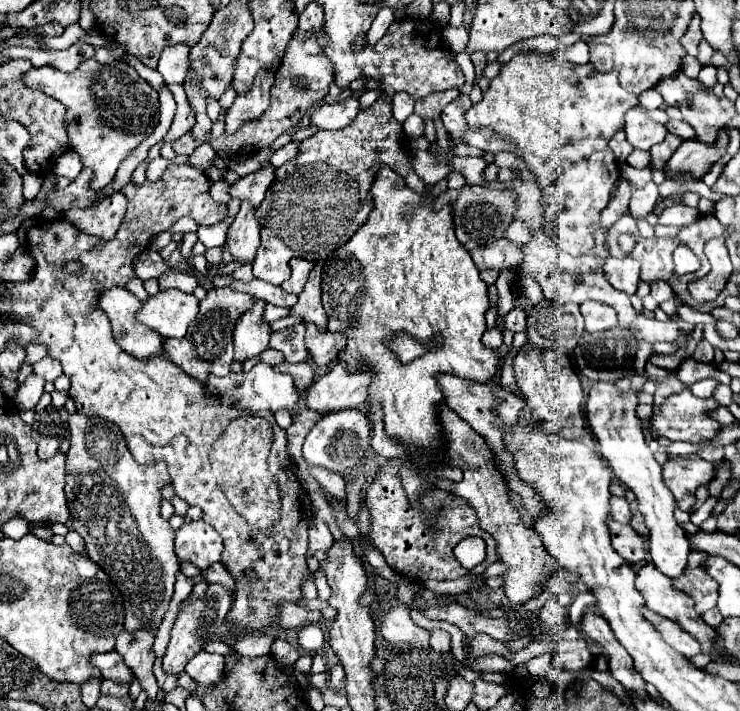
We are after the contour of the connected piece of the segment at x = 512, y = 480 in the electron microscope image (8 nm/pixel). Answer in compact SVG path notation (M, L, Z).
M440 374L438 376L438 384L446 396L446 402L448 406L460 416L464 418L482 438L484 442L488 444L488 448L496 454L496 460L498 460L498 468L504 472L506 480L508 480L508 486L520 496L520 504L524 506L524 510L530 514L530 524L534 526L536 518L544 512L544 504L542 500L538 498L538 492L526 484L526 482L520 482L518 478L518 472L516 472L516 466L514 466L514 456L508 452L506 444L504 444L504 430L506 428L512 428L518 420L518 412L524 408L522 400L512 394L512 392L506 392L504 388L500 388L498 384L490 382L490 384L472 384L470 380L464 380L464 378L458 378L458 376L446 376L446 374Z

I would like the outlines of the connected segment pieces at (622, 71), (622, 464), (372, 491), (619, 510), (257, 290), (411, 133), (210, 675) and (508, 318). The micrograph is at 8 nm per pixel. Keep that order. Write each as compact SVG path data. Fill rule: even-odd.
M614 12L616 20L612 30L606 36L592 36L588 42L590 64L600 72L616 72L620 84L634 96L640 96L644 90L656 86L656 82L660 82L662 78L672 76L680 70L680 62L686 56L686 50L680 46L680 38L688 28L691 14L692 12L686 12L683 18L678 17L677 23L674 21L676 16L670 16L666 12ZM632 16L640 18L640 24L636 24L634 28Z
M596 382L590 388L590 396L586 402L586 414L590 428L598 440L600 454L608 462L608 466L614 470L616 478L636 494L638 510L644 516L644 522L650 530L650 546L648 552L652 556L654 566L666 574L668 578L678 578L684 574L690 544L686 538L686 532L678 528L678 522L674 520L674 496L666 488L662 480L662 468L654 460L652 450L648 448L642 432L642 420L636 418L638 408L638 396L634 390L622 392L612 382Z
M400 458L388 460L386 466L376 474L374 482L370 484L370 488L366 490L366 496L364 496L364 502L372 516L370 540L384 554L390 568L414 584L420 584L422 580L428 580L428 578L456 580L460 576L466 576L468 570L460 566L460 562L456 560L456 556L452 552L454 546L460 540L464 540L466 536L480 536L486 542L486 560L482 564L478 564L476 568L472 568L472 574L478 576L486 570L486 566L494 564L498 560L496 542L492 540L492 536L488 536L488 532L484 532L478 526L478 516L476 516L474 508L468 506L468 502L458 498L456 494L444 492L444 490L432 490L422 496L424 512L434 512L438 532L430 532L426 528L422 512L418 512L416 508L412 508L411 504L408 504L408 496L403 489L401 479L398 478L400 464L402 464Z
M612 496L612 500L610 500L610 516L616 520L616 522L630 522L630 518L632 518L632 512L630 512L630 508L628 508L628 502L626 502L626 498L618 498L618 496Z
M232 280L228 284L228 288L236 290L236 292L248 292L250 296L254 298L260 298L268 304L276 304L276 306L286 306L286 308L292 308L298 298L294 294L288 294L284 292L280 286L272 286L272 284L266 284L266 282L260 282L260 280L250 280L250 282L244 282L244 280Z
M412 114L404 122L404 132L408 134L408 138L420 138L420 136L424 136L424 120L420 116Z
M200 652L196 654L188 666L186 674L190 674L198 684L204 686L216 686L224 678L224 656L220 654L210 654L210 652Z
M514 308L504 316L504 328L510 332L522 332L526 328L526 312L522 308Z

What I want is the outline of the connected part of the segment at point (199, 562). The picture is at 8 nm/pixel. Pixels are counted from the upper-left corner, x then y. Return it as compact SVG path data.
M196 520L176 530L174 552L180 562L188 560L200 570L206 570L210 564L218 562L218 556L222 554L222 540L210 524Z

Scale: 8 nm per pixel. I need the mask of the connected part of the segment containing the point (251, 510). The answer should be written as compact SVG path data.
M240 416L228 424L220 438L212 444L210 464L220 490L232 508L262 532L272 534L272 526L280 518L280 490L268 472L268 454L272 446L272 426L260 416Z

